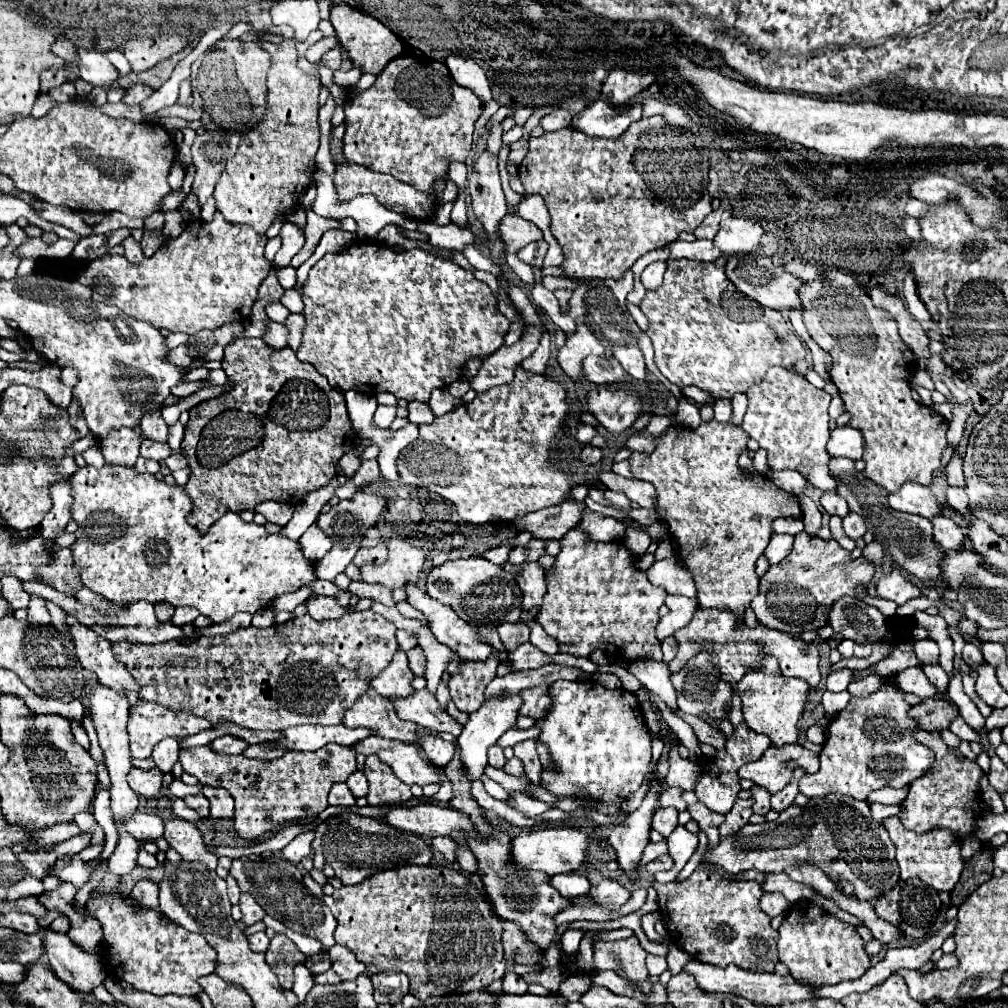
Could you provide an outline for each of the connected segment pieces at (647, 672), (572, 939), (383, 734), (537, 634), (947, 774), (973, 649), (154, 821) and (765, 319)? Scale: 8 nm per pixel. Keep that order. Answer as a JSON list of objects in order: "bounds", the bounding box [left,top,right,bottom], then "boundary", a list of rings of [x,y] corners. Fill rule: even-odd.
[{"bounds":[628,660,677,708],"boundary":[[[638,660],[628,666],[628,670],[640,680],[642,686],[652,686],[652,690],[664,700],[668,708],[677,708],[676,690],[670,682],[670,672],[664,662],[654,660]]]},{"bounds":[562,930,584,954],"boundary":[[[566,930],[564,934],[562,934],[562,944],[564,944],[564,950],[570,954],[576,954],[578,952],[578,944],[580,944],[580,940],[582,940],[582,936],[584,936],[584,930]]]},{"bounds":[342,688,418,742],"boundary":[[[368,688],[368,692],[364,692],[364,696],[360,696],[360,700],[356,700],[356,704],[348,708],[348,712],[344,712],[342,722],[350,728],[368,726],[380,738],[410,742],[418,736],[418,726],[400,720],[392,704],[384,700],[374,688]]]},{"bounds":[526,620,558,654],"boundary":[[[528,620],[526,624],[528,624],[530,630],[532,630],[532,634],[530,634],[530,642],[532,642],[536,648],[540,648],[540,650],[546,652],[546,654],[556,654],[556,652],[558,652],[558,648],[556,648],[556,640],[552,640],[548,634],[544,634],[544,630],[538,626],[536,620]]]},{"bounds":[900,728,984,836],"boundary":[[[916,728],[912,734],[916,736],[918,742],[934,750],[936,762],[928,774],[924,774],[922,778],[910,784],[910,794],[904,800],[904,810],[900,812],[902,824],[908,830],[916,830],[916,832],[926,832],[938,826],[938,828],[950,828],[956,836],[966,836],[968,832],[974,830],[976,818],[980,818],[980,814],[984,812],[982,800],[980,800],[982,770],[978,768],[976,762],[970,762],[964,756],[956,758],[954,752],[946,748],[938,732],[926,732],[926,730]]]},{"bounds":[962,642,982,664],"boundary":[[[966,642],[964,650],[962,650],[962,658],[964,658],[966,664],[980,664],[980,662],[982,662],[982,652],[978,650],[976,644]]]},{"bounds":[128,812,164,842],"boundary":[[[136,812],[136,816],[132,816],[132,820],[128,820],[128,832],[132,832],[132,836],[136,836],[136,840],[140,840],[140,842],[148,842],[148,840],[162,836],[164,822],[154,814]]]},{"bounds":[640,260,806,398],"boundary":[[[668,260],[668,270],[664,274],[664,282],[660,288],[648,292],[640,304],[642,312],[646,314],[648,322],[650,322],[650,328],[648,328],[648,336],[654,344],[654,352],[656,352],[656,366],[658,370],[676,386],[684,388],[684,386],[698,386],[706,392],[710,392],[714,398],[730,398],[734,396],[736,392],[746,392],[752,384],[758,384],[762,378],[764,378],[764,372],[770,368],[770,366],[790,366],[794,364],[798,358],[802,358],[806,354],[806,350],[802,350],[802,340],[790,330],[788,322],[784,320],[784,316],[778,312],[778,310],[772,310],[772,308],[764,308],[762,304],[756,304],[752,298],[744,296],[726,276],[725,268],[718,267],[714,262],[704,263],[694,260]]]}]

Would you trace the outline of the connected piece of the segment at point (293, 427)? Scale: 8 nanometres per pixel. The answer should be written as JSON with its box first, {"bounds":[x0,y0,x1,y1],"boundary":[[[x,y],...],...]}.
{"bounds":[182,338,356,534],"boundary":[[[238,338],[226,346],[222,370],[228,376],[230,388],[190,410],[190,420],[184,428],[182,440],[188,468],[192,470],[190,480],[184,486],[194,502],[188,522],[200,534],[208,532],[208,528],[226,512],[254,510],[256,504],[264,500],[302,502],[308,492],[326,486],[338,474],[334,468],[338,466],[340,456],[352,448],[352,434],[356,434],[352,432],[352,422],[344,408],[344,392],[332,388],[328,380],[312,368],[312,364],[300,362],[296,352],[290,348],[274,350],[268,348],[262,338]]]}

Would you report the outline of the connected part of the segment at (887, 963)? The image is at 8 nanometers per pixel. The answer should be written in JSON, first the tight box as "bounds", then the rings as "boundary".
{"bounds":[816,920,956,1000],"boundary":[[[950,920],[932,938],[922,940],[920,944],[908,944],[908,946],[890,948],[886,952],[884,960],[880,960],[876,966],[872,966],[862,978],[846,980],[846,982],[834,984],[834,986],[822,986],[822,988],[816,990],[816,996],[832,998],[832,1000],[842,1000],[844,996],[848,996],[852,992],[868,992],[872,986],[884,982],[890,974],[894,974],[900,968],[918,970],[944,944],[946,938],[954,936],[954,930],[956,930],[956,920]]]}

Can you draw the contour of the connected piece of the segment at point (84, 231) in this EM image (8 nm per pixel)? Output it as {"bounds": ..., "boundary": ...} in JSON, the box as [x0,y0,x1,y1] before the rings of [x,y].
{"bounds":[36,202,92,238],"boundary":[[[40,202],[36,206],[36,214],[48,222],[54,222],[54,224],[60,224],[60,226],[66,226],[74,232],[78,232],[82,238],[86,236],[92,236],[92,228],[84,224],[80,212],[74,212],[74,210],[68,210],[64,206],[50,206],[46,202]]]}

